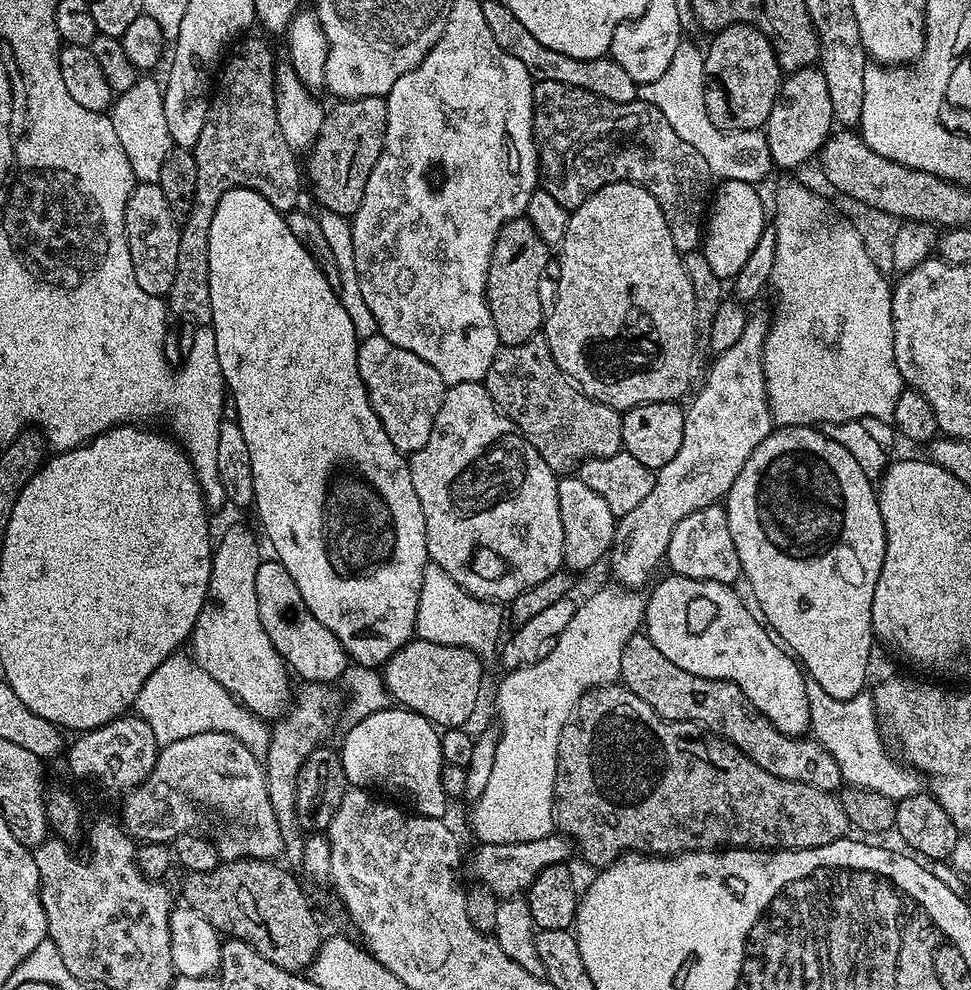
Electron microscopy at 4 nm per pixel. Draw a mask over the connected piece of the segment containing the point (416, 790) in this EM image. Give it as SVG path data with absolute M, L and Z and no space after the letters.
M389 706L355 721L351 727L352 729L345 734L344 741L338 744L338 751L342 758L342 770L346 770L346 778L351 787L379 790L381 793L389 792L389 794L384 794L389 797L397 796L397 798L392 797L397 801L405 800L405 802L400 802L407 805L417 816L435 820L447 817L450 801L446 790L442 790L442 770L446 761L442 736L435 724L423 717L422 714L412 712L408 708Z

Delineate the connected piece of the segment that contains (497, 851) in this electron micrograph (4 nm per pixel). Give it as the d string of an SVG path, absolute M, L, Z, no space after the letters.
M553 834L546 838L534 838L534 842L518 842L517 844L480 844L472 852L472 857L467 857L466 872L473 877L471 878L477 884L484 884L498 898L507 898L517 894L527 893L529 886L534 882L534 878L538 878L538 874L542 874L542 870L546 870L546 866L554 866L571 861L574 856L574 845L567 836L563 834Z

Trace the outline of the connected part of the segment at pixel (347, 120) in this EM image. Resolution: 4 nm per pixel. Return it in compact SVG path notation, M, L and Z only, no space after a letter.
M371 96L337 105L337 108L327 109L316 143L307 153L306 184L312 187L312 196L321 204L321 209L351 218L358 206L362 206L370 170L374 170L382 154L388 101L383 96Z

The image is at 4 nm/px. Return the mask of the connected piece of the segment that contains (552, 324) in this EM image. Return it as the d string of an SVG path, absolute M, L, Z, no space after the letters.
M614 182L602 186L602 190L590 194L590 198L582 202L582 206L571 209L566 234L558 245L558 252L560 252L560 269L556 272L556 301L550 304L550 311L542 329L544 341L550 346L550 354L554 354L554 362L558 362L558 366L568 375L569 380L589 398L617 410L627 410L650 402L679 401L681 399L679 396L691 386L692 375L696 372L698 309L694 298L694 286L686 274L684 257L674 246L670 226L654 194L630 182Z

